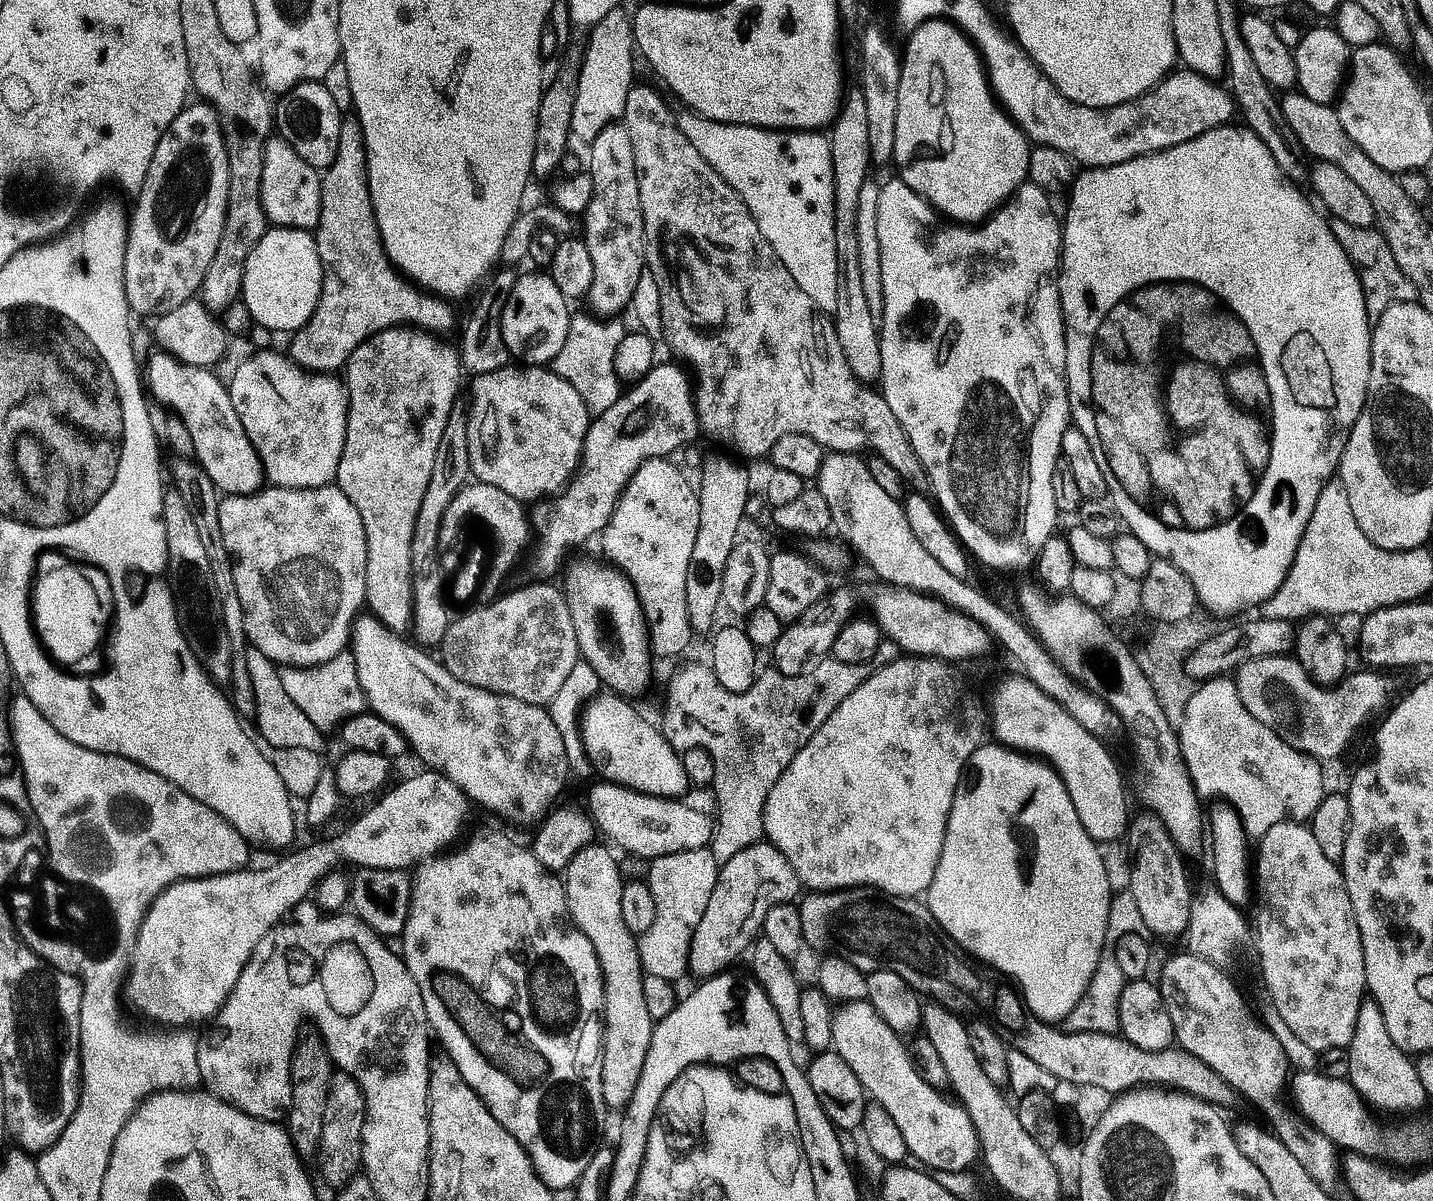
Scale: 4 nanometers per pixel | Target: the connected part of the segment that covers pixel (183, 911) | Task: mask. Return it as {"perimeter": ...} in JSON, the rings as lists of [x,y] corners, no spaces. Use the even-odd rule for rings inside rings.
{"perimeter":[[[312,844],[293,856],[277,862],[273,868],[261,872],[232,872],[229,876],[208,876],[204,880],[181,880],[160,895],[145,915],[140,934],[127,963],[122,963],[116,992],[134,1016],[150,1022],[166,1024],[168,1028],[190,1028],[203,1020],[219,1016],[228,1001],[248,959],[258,942],[266,938],[277,924],[299,909],[304,899],[311,897],[323,878],[329,874],[328,848]]]}

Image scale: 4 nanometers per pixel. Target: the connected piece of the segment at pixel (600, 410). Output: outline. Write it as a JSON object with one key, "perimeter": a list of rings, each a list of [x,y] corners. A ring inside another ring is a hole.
{"perimeter":[[[579,311],[573,315],[570,334],[554,362],[554,370],[562,379],[570,382],[570,386],[574,386],[578,394],[582,394],[582,402],[586,402],[588,411],[593,417],[597,417],[606,414],[622,395],[622,381],[617,372],[617,360],[619,347],[622,346],[626,335],[626,327],[624,328],[620,320],[592,315],[594,316],[587,316],[586,313]]]}

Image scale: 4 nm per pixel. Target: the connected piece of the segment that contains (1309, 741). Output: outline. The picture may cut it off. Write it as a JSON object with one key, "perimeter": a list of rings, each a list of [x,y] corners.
{"perimeter":[[[1291,655],[1264,657],[1252,660],[1240,668],[1236,689],[1240,696],[1245,697],[1247,709],[1250,714],[1254,714],[1254,718],[1258,718],[1258,722],[1266,725],[1271,732],[1278,733],[1291,748],[1298,749],[1314,760],[1327,762],[1338,759],[1355,742],[1356,735],[1393,703],[1392,684],[1384,677],[1387,675],[1376,670],[1363,671],[1342,681],[1337,688],[1328,688],[1316,682]]]}

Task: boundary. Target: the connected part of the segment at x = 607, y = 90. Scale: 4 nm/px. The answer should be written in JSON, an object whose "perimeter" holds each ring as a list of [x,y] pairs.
{"perimeter":[[[627,7],[611,8],[591,29],[588,49],[584,52],[584,65],[578,68],[576,101],[572,115],[572,135],[578,141],[590,142],[607,124],[623,121],[626,110],[626,96],[634,86],[632,71],[636,64],[628,60],[637,51],[632,31],[633,17]]]}

